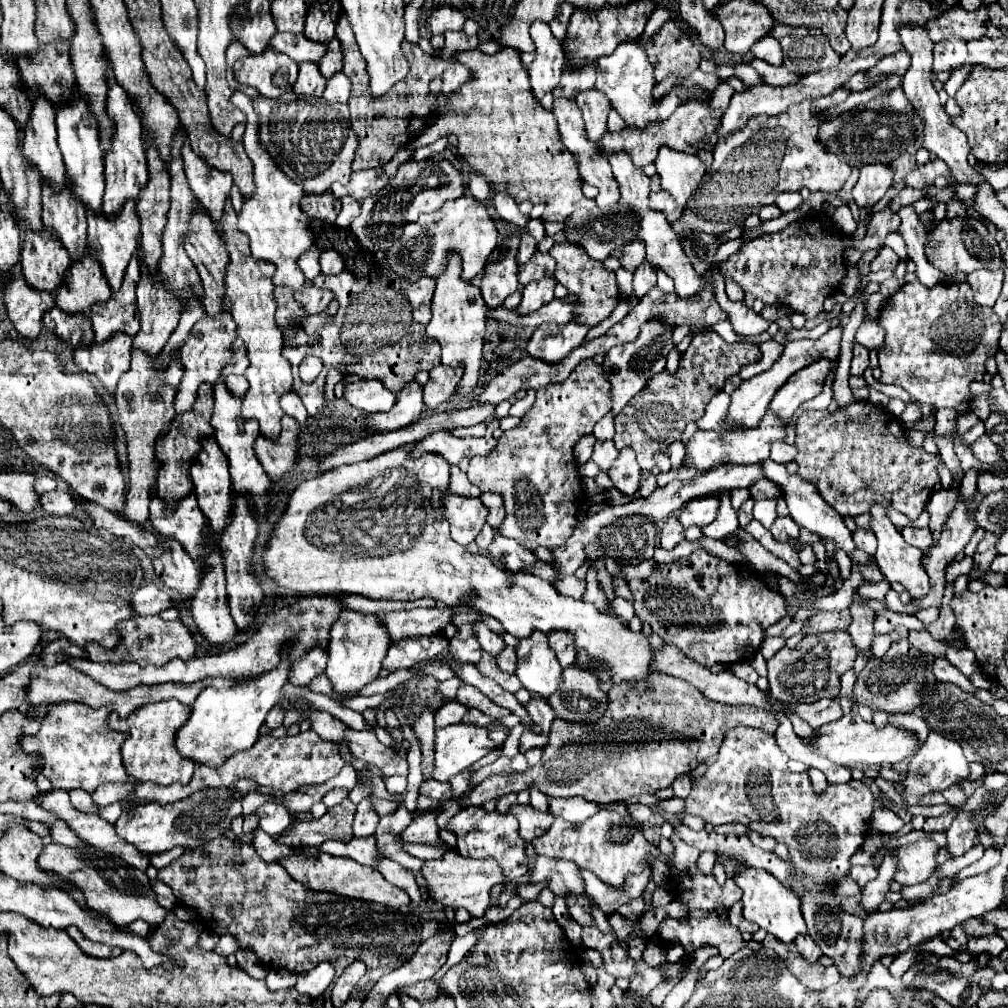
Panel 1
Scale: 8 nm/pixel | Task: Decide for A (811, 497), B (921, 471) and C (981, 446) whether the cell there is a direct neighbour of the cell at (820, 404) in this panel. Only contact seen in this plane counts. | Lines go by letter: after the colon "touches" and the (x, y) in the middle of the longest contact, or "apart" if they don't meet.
A: apart
B: touches (808, 412)
C: apart

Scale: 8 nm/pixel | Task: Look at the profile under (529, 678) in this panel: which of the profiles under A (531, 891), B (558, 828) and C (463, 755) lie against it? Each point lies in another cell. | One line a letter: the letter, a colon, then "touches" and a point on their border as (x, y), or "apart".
A: apart
B: apart
C: apart

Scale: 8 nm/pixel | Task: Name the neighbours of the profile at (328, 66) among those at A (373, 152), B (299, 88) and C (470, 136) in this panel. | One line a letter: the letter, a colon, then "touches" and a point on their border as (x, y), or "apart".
A: touches (342, 52)
B: touches (321, 72)
C: apart

